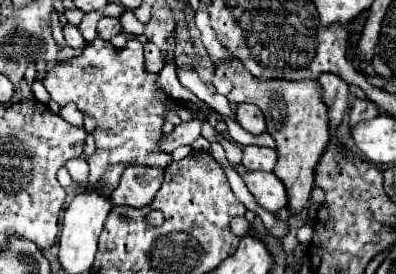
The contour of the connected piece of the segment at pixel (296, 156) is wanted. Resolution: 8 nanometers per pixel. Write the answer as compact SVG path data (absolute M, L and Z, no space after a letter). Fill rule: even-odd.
M248 81L248 89L232 89L228 101L234 103L254 103L262 109L266 117L266 131L278 143L278 163L274 173L284 181L288 191L288 209L298 213L314 187L314 171L330 143L328 127L328 107L320 97L318 81L278 81L278 85L262 85L260 81ZM246 93L246 95L244 95ZM244 97L244 99L242 99Z

